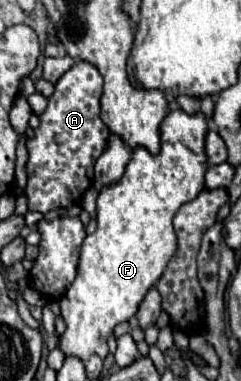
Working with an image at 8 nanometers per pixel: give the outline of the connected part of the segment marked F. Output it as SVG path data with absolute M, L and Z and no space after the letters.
M180 109L170 111L160 131L160 153L150 155L142 147L134 149L124 177L98 195L98 227L84 239L78 275L60 299L60 317L66 329L58 347L66 357L88 361L90 355L100 355L102 359L108 355L108 337L114 333L114 327L136 315L138 305L176 253L172 227L176 211L184 203L194 201L204 189L204 173L208 169L204 153L208 123L204 115L186 115Z

